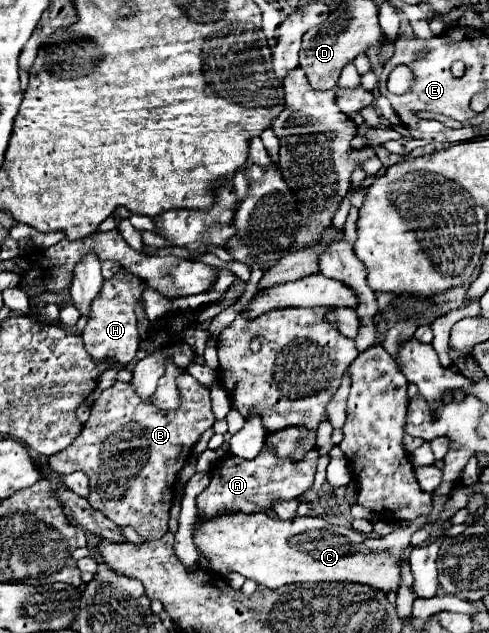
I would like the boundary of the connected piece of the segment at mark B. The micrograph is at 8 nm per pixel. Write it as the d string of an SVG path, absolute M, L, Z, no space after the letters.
M182 371L178 375L178 389L180 389L180 407L174 411L162 411L152 405L152 401L142 399L134 385L130 383L116 383L112 389L102 391L98 403L92 407L90 419L84 423L80 437L76 437L74 445L68 449L48 457L48 465L60 473L82 471L90 477L90 505L104 513L116 525L128 525L146 541L160 539L168 533L168 513L172 505L172 493L176 485L176 477L192 457L192 447L200 439L200 435L214 425L214 415L210 409L210 391L202 387L190 373Z

